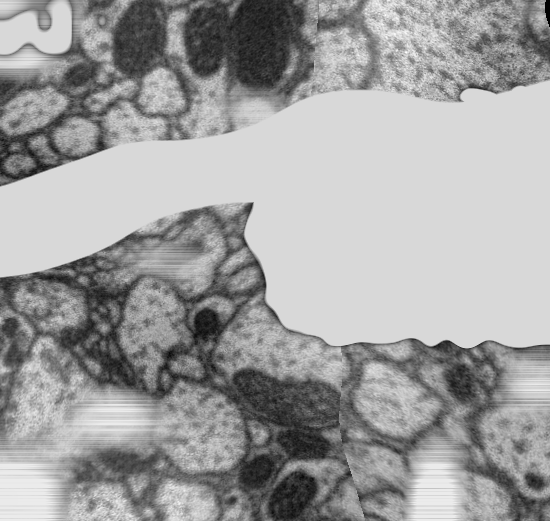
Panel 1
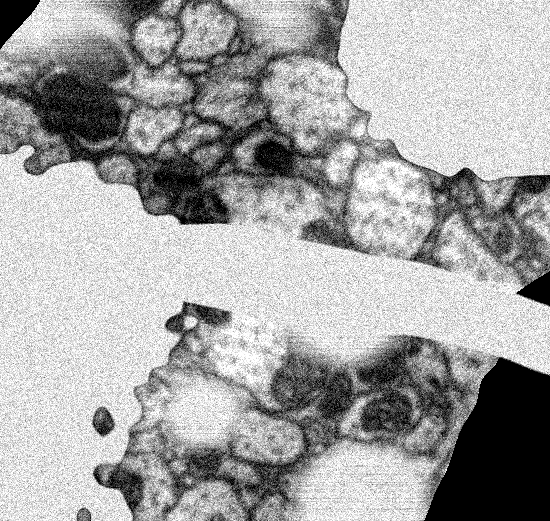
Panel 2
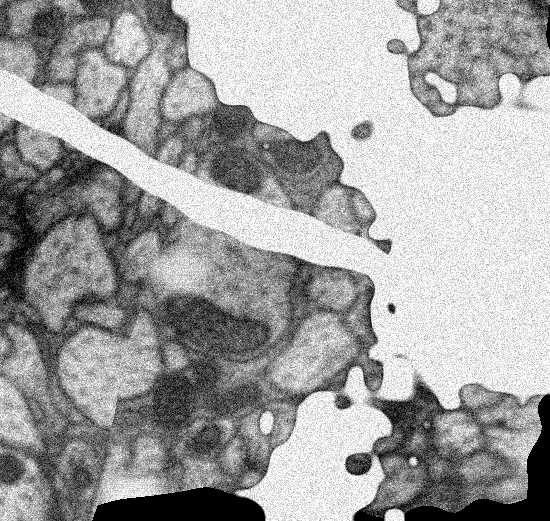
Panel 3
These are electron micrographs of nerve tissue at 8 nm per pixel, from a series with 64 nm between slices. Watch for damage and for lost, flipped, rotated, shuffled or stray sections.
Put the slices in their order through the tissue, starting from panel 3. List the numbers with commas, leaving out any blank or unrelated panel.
3, 2, 1

